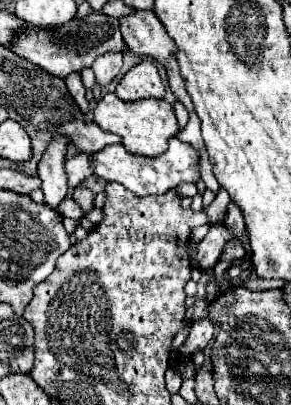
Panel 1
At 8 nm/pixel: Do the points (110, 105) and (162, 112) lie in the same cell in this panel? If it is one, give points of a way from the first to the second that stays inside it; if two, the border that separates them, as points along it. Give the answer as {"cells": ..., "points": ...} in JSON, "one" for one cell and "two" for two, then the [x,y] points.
{"cells":"one","points":[[136,114]]}

